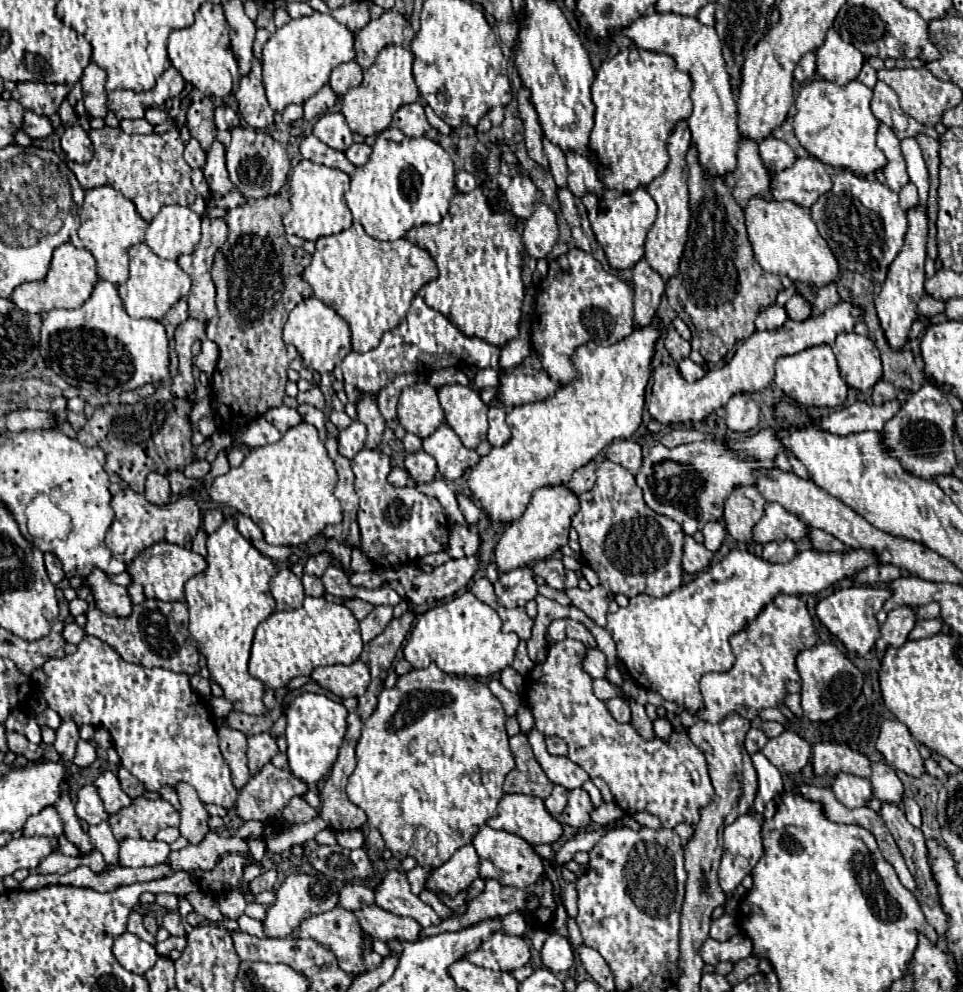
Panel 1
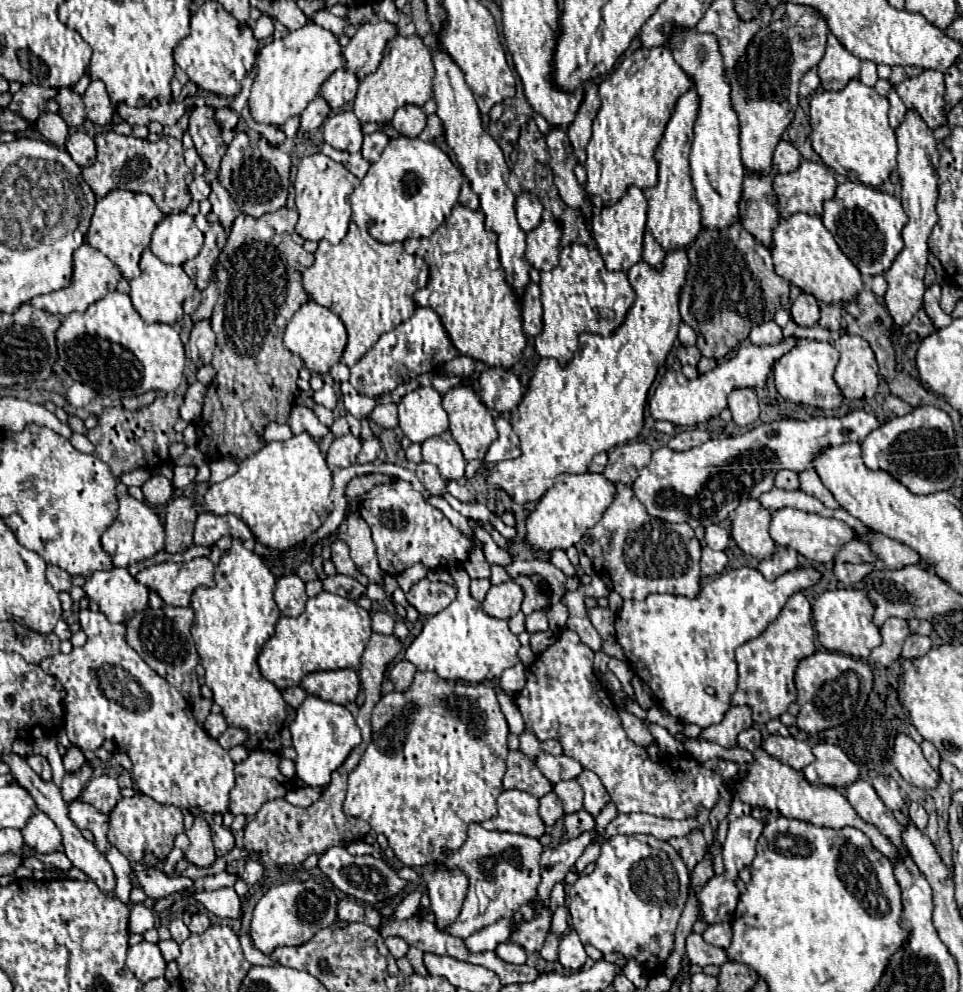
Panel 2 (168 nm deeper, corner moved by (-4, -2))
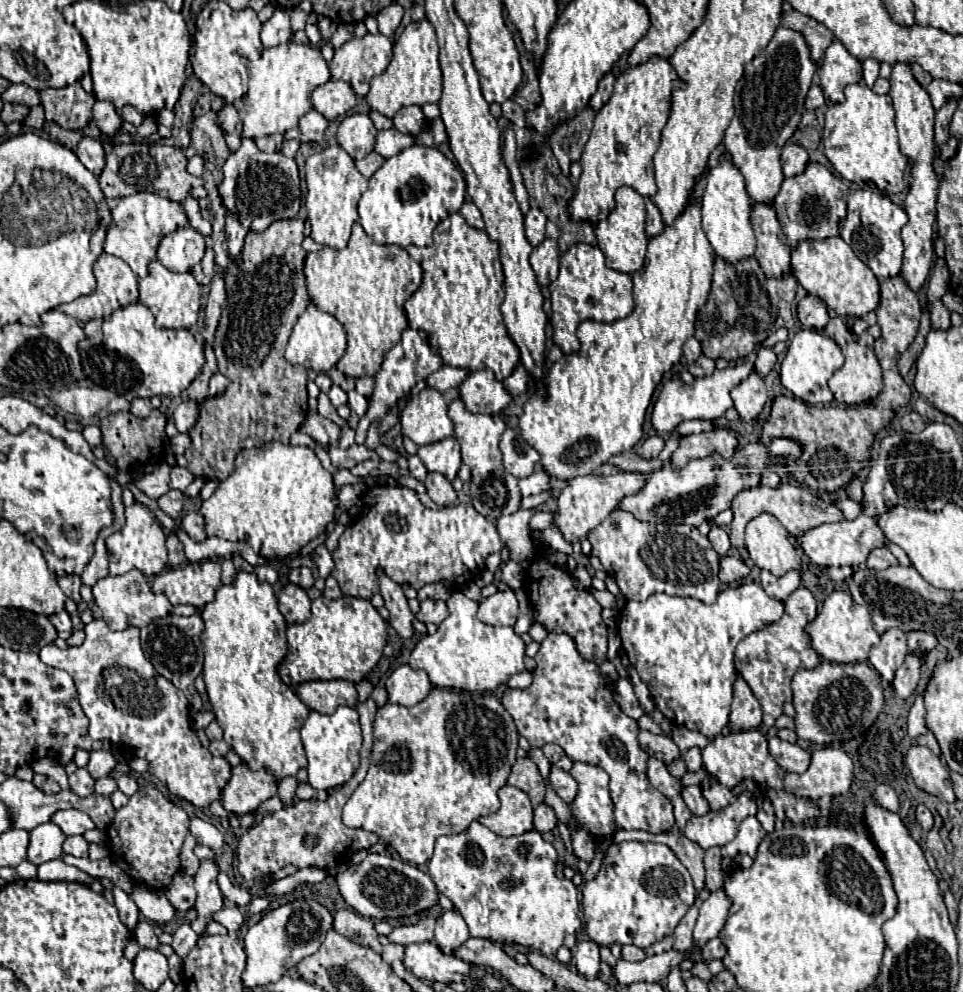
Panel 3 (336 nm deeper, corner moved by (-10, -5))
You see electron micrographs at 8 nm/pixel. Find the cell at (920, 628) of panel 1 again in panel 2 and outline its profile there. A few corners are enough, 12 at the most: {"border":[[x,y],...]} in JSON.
{"border":[[910,635],[902,659],[916,659],[930,651],[930,637]]}

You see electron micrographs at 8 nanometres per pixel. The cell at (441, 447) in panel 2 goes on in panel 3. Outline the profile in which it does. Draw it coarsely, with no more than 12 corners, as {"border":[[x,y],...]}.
{"border":[[456,438],[426,444],[418,456],[428,472],[456,478],[462,458]]}

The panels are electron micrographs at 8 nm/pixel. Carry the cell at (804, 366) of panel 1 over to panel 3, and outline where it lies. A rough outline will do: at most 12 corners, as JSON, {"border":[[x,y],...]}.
{"border":[[800,330],[782,362],[782,386],[808,404],[828,388],[844,356],[834,340]]}

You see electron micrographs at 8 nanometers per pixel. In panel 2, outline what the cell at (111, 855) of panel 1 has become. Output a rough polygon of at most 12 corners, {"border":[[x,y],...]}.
{"border":[[249,934],[239,936],[245,959],[251,965],[277,966],[260,953]]}

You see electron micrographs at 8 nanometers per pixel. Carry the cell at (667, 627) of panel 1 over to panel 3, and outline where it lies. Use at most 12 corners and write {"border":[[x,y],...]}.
{"border":[[754,580],[712,606],[626,602],[622,648],[656,708],[714,738],[734,650],[784,614]]}

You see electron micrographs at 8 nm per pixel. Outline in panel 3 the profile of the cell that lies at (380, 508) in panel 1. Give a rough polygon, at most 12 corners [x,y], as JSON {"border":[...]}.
{"border":[[374,486],[340,536],[332,576],[378,593],[378,566],[416,590],[462,588],[500,552],[472,504],[430,510]]}

